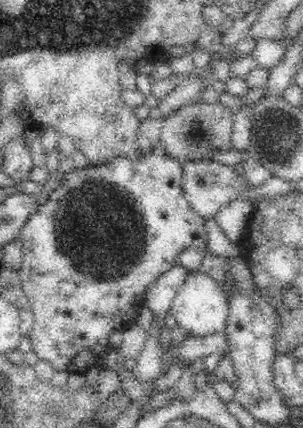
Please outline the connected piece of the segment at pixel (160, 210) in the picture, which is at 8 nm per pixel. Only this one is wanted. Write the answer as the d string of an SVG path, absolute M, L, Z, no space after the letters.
M156 144L155 150L150 155L143 155L137 162L115 158L111 163L105 166L86 166L84 169L75 172L69 172L61 185L51 194L48 199L40 205L22 228L20 234L23 239L22 263L19 269L21 279L23 279L23 289L29 299L30 307L34 316L34 324L31 329L32 354L41 360L49 360L57 368L69 368L69 372L77 371L85 374L87 370L95 365L102 364L107 350L107 336L111 330L123 331L136 322L142 307L146 291L151 283L173 266L179 266L179 256L187 250L202 251L205 242L204 219L201 218L188 204L186 198L183 198L180 178L181 163L169 159L161 145Z

